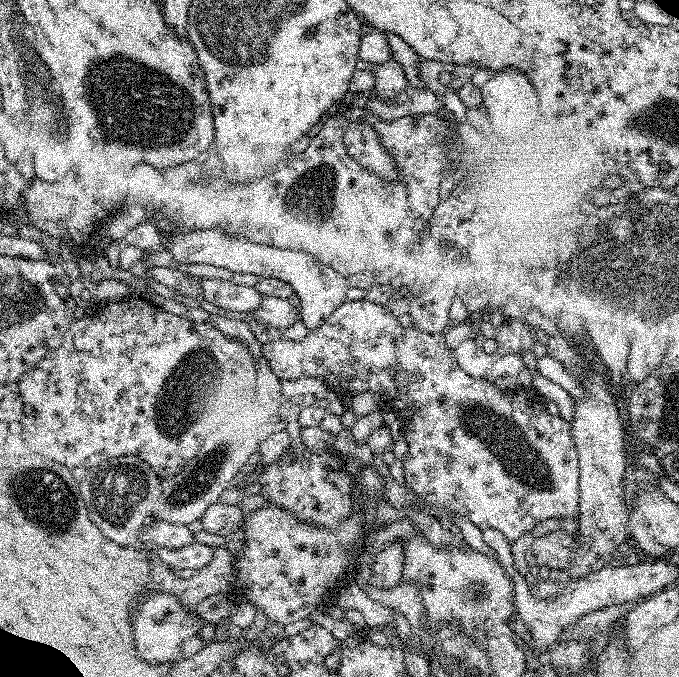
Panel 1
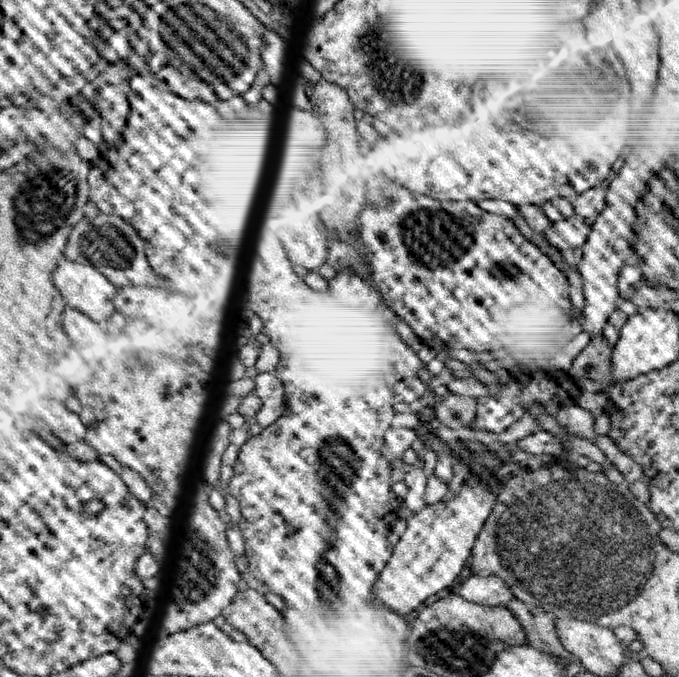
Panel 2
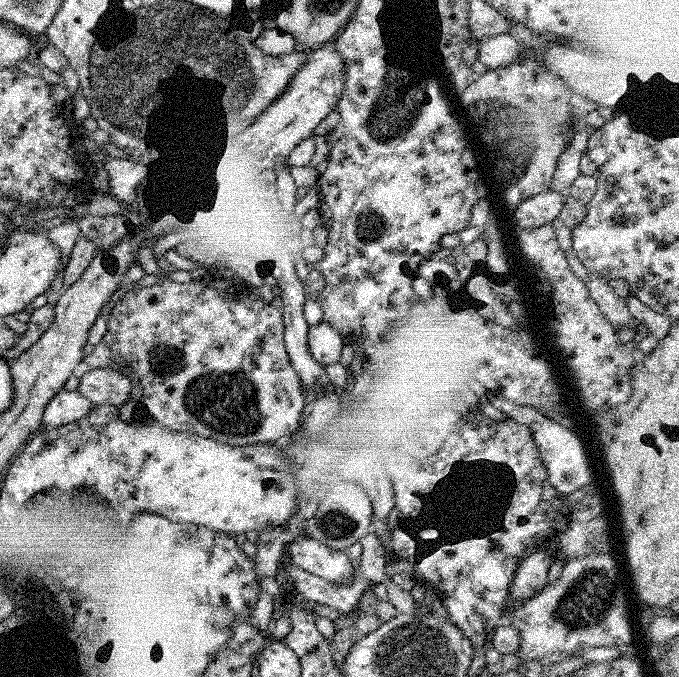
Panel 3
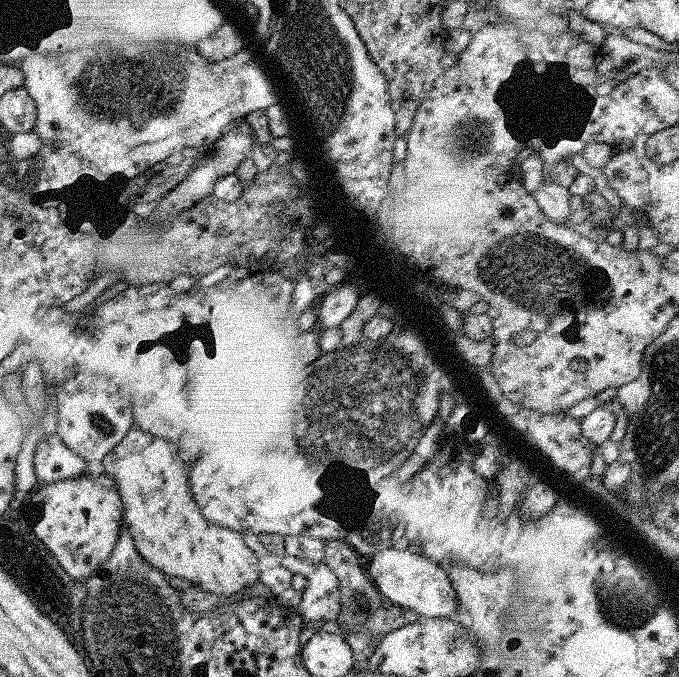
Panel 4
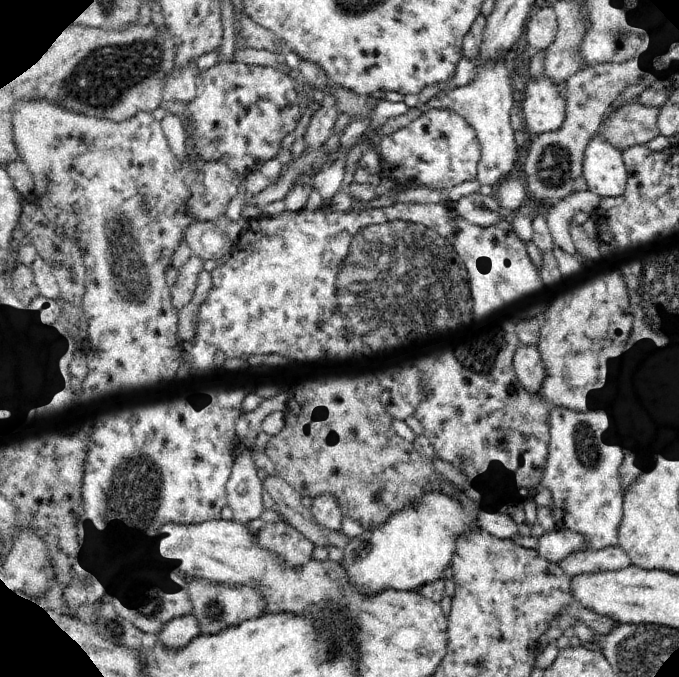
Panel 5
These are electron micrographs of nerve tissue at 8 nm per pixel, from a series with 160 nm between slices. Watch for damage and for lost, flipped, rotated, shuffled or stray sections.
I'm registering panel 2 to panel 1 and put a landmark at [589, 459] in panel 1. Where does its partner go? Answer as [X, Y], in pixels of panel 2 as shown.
[363, 595]

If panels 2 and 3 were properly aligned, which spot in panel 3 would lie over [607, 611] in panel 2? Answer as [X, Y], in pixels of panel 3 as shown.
[158, 5]

